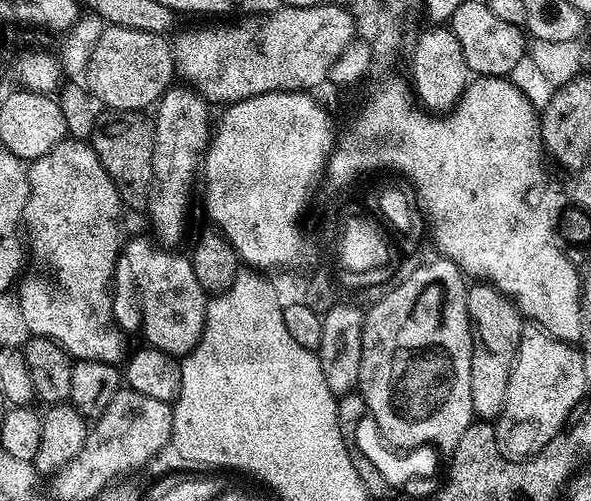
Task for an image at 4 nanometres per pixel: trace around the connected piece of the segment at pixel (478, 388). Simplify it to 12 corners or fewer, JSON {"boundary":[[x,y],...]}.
{"boundary":[[491,284],[466,292],[472,408],[494,420],[524,319]]}

